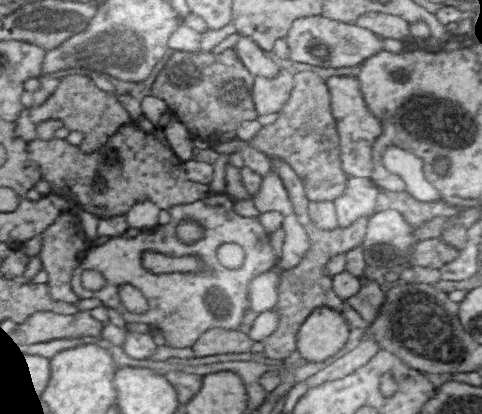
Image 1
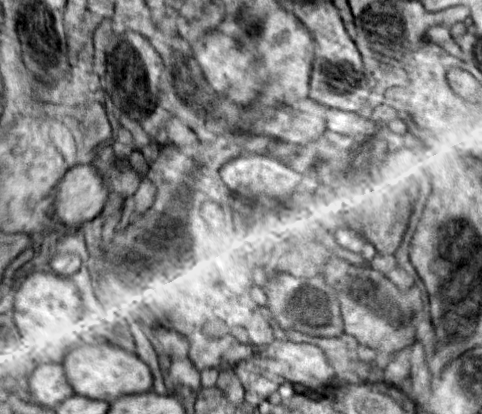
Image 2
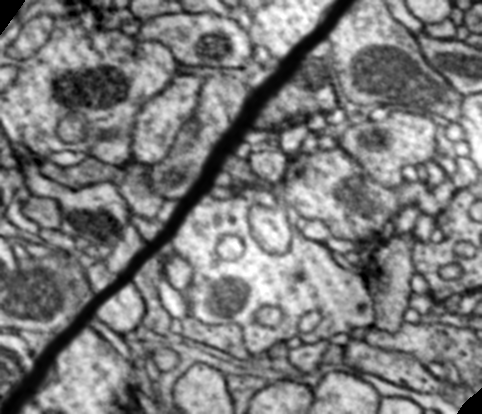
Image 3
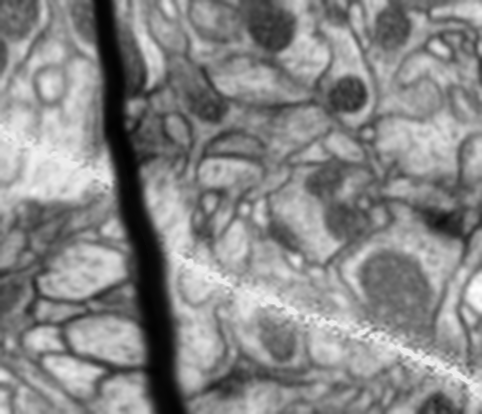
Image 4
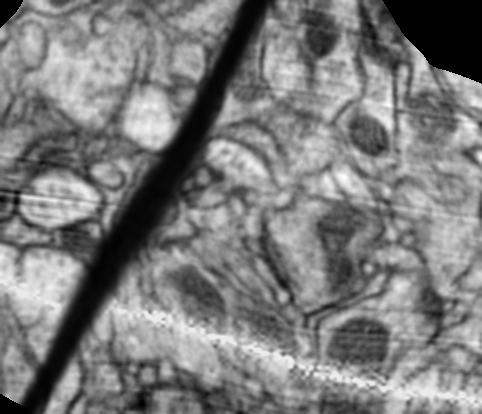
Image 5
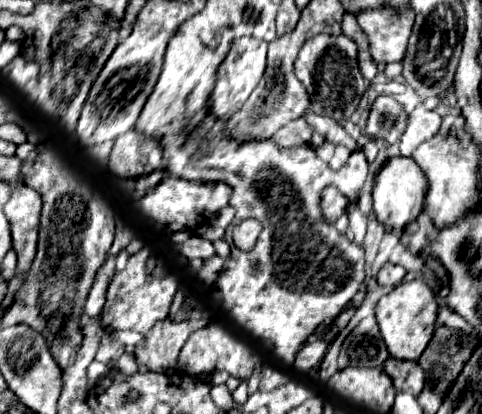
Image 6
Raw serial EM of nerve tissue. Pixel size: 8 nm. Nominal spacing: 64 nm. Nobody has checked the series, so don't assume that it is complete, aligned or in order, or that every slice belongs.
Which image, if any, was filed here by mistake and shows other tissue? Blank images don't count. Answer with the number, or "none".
none

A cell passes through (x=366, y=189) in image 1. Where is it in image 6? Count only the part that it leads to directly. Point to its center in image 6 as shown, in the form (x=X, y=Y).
(x=331, y=132)

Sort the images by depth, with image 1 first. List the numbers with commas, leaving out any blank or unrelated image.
1, 3, 4, 5, 2, 6

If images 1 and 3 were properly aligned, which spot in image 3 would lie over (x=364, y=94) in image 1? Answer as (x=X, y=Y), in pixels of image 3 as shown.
(x=162, y=77)

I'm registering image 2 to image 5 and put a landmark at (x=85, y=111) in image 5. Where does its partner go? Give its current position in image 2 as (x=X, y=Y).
(x=31, y=221)

